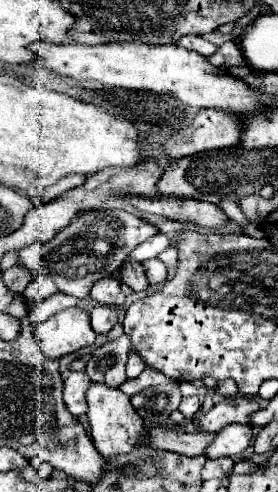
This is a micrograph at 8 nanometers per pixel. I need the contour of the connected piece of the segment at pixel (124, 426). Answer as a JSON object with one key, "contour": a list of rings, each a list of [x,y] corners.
{"contour":[[[92,382],[86,390],[86,402],[88,402],[86,416],[92,430],[92,440],[102,458],[108,460],[108,456],[116,456],[116,452],[130,452],[132,448],[142,446],[140,440],[140,432],[144,430],[142,418],[130,404],[130,398],[124,392],[120,392],[120,388],[110,388],[106,384]]]}

